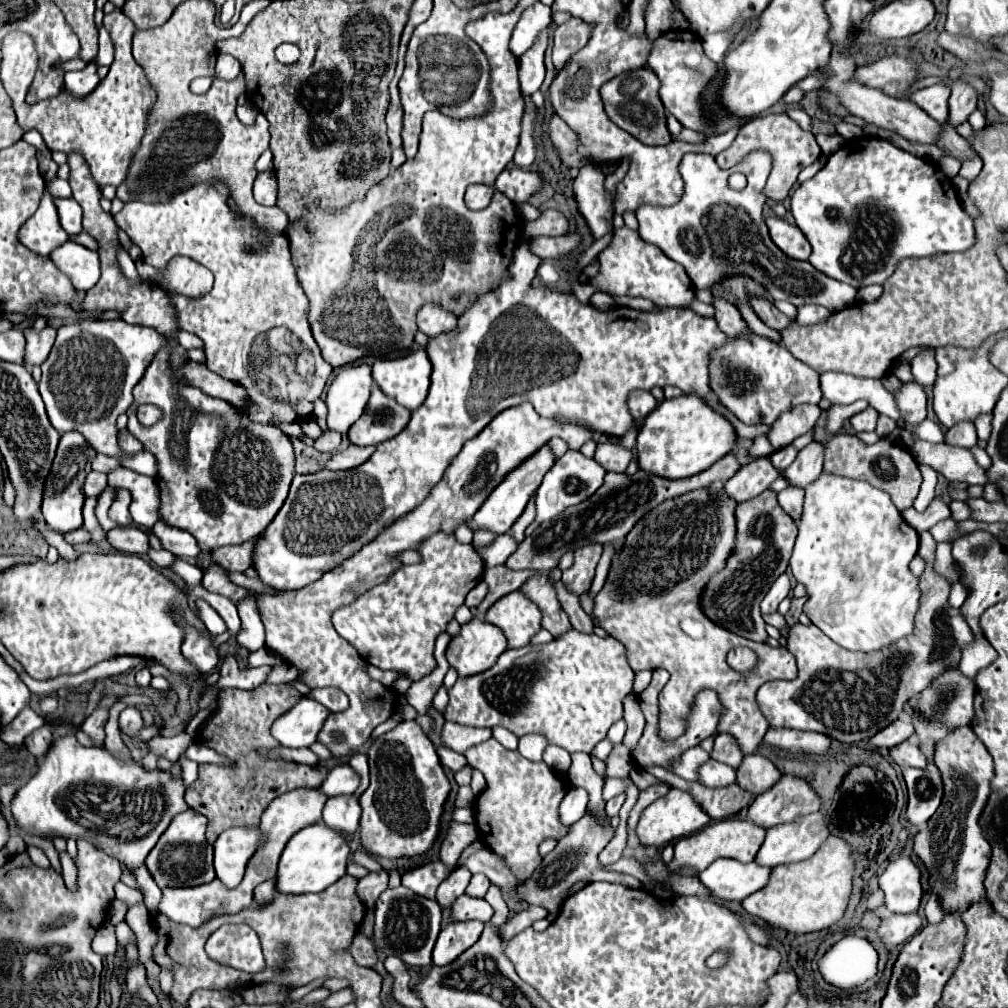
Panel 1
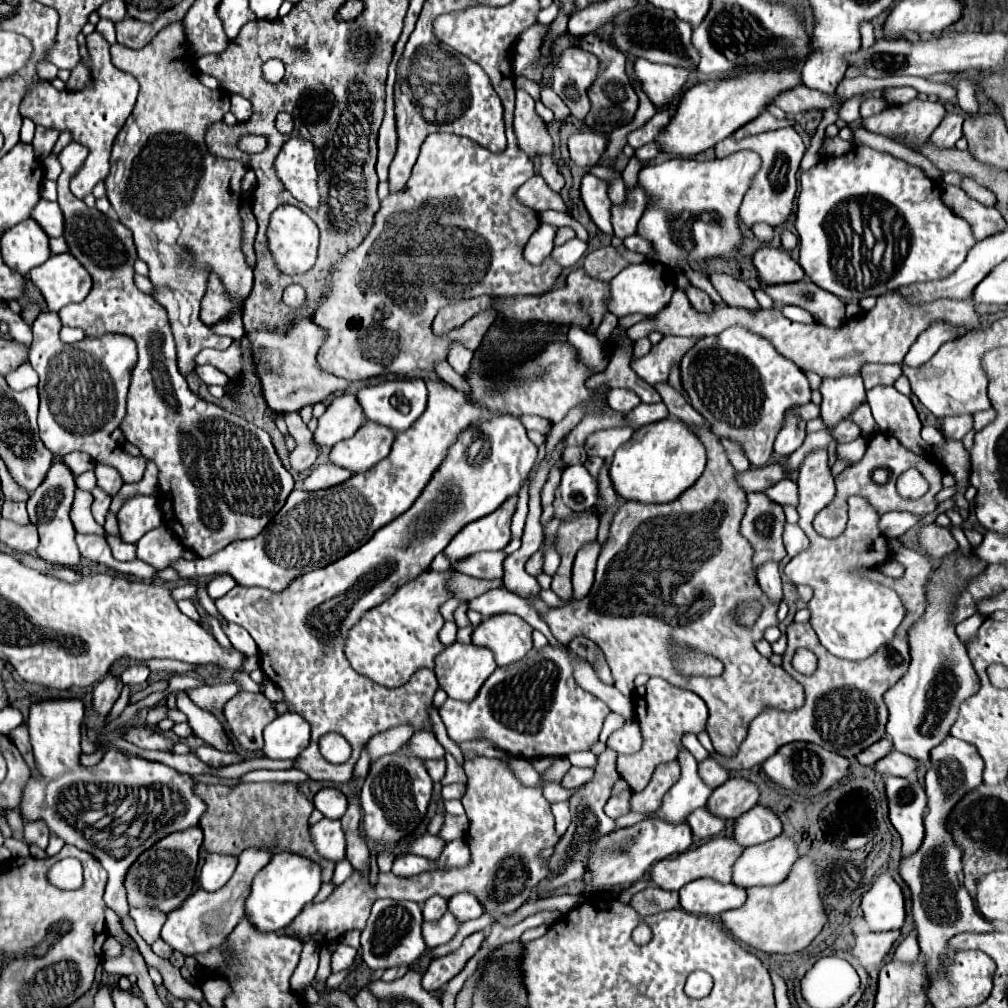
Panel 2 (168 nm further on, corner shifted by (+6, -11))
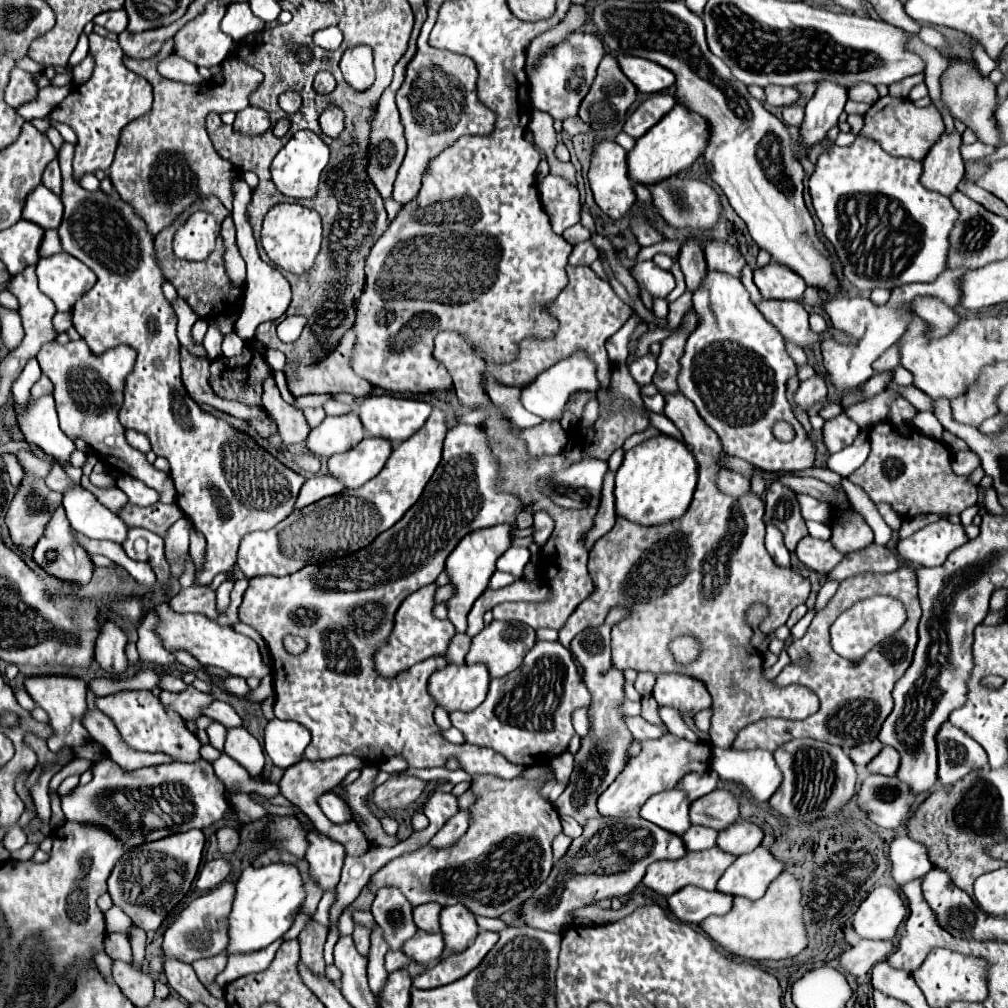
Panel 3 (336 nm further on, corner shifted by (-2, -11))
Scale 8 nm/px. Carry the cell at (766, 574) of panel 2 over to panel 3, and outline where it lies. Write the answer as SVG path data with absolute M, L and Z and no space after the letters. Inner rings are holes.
M766 524L766 550L778 566L790 566L790 552L784 546L782 532L774 524Z

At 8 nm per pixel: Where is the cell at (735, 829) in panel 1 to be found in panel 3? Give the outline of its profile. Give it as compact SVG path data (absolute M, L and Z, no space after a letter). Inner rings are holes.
M708 848L708 850L702 850L702 852L688 852L680 860L674 860L674 862L662 860L662 862L652 864L646 870L646 876L642 878L642 884L646 888L654 890L660 896L672 896L674 892L678 892L680 888L690 886L690 884L692 886L698 886L698 888L704 888L704 890L714 890L718 878L726 870L726 866L730 866L730 862L734 862L734 856L732 854L726 854L726 852L718 850L718 848Z

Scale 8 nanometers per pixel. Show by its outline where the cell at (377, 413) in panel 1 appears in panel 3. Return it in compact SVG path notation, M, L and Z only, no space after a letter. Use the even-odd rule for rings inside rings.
M366 436L354 450L334 454L328 460L328 474L338 478L346 488L360 488L384 468L390 452L390 442Z

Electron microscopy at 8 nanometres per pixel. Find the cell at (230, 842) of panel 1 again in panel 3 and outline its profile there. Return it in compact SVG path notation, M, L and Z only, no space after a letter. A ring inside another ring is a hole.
M216 858L212 862L206 862L198 874L196 888L198 890L212 890L228 876L228 872L230 872L230 862L226 858Z

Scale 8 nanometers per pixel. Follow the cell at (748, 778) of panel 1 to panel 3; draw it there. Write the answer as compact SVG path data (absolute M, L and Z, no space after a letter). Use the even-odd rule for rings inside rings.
M712 790L690 804L690 822L714 830L724 830L738 820L738 802L726 790Z

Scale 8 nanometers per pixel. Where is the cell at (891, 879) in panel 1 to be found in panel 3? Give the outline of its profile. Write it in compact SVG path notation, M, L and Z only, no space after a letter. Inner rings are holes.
M876 886L854 914L852 926L860 938L892 940L904 914L900 892L890 886Z

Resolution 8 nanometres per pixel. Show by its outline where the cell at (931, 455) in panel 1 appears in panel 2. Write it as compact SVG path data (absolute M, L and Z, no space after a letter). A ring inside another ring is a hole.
M876 386L866 396L880 432L898 438L904 448L918 456L932 454L932 448L920 438L922 422L908 396L900 394L894 386Z

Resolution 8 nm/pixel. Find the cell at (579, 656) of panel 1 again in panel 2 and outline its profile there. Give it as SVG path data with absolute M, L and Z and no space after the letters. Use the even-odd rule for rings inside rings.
M548 644L542 650L530 650L526 658L514 664L496 668L478 690L474 702L460 702L448 698L440 706L440 718L448 730L450 740L460 744L466 740L474 740L478 734L484 734L490 742L500 746L504 752L526 760L534 760L542 756L568 756L572 752L590 750L592 744L598 742L602 724L610 714L610 708L598 696L578 686L578 682L574 680L574 660L580 658L574 656L572 650Z

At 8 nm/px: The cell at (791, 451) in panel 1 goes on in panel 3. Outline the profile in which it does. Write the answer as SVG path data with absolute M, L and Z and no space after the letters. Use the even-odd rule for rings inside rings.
M816 374L808 380L804 380L796 392L796 404L802 408L802 410L808 410L814 402L826 398L828 394L828 386L826 386L826 376L824 374Z

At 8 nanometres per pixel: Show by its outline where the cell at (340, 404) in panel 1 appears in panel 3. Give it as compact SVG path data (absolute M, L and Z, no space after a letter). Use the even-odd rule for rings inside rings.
M346 414L336 418L326 416L320 426L310 430L306 438L306 448L314 456L330 458L332 454L352 450L364 436L366 432L362 430L356 414Z

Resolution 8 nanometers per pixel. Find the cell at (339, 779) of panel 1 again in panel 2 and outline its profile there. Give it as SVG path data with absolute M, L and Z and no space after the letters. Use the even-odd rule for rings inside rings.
M322 788L314 796L314 806L320 810L326 818L342 818L348 806L348 798L338 788Z

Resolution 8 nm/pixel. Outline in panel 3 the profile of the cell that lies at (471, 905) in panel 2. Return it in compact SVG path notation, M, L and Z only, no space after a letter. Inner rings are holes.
M446 906L440 912L440 926L444 936L444 950L462 952L468 948L470 940L478 934L476 918L464 906Z

